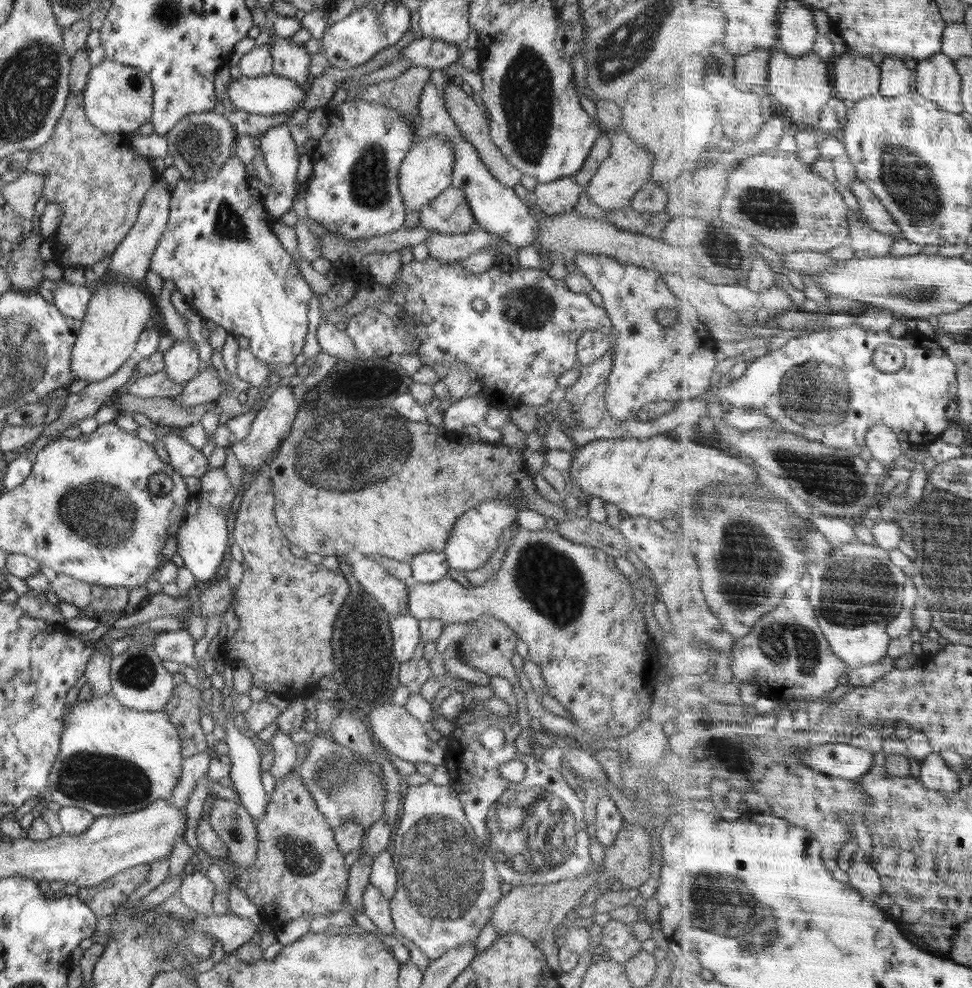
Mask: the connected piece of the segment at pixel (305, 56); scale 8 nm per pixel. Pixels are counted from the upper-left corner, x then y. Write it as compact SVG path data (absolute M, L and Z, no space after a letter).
M276 35L271 46L273 73L293 80L301 87L307 87L311 73L311 55L303 44L293 43L290 39Z

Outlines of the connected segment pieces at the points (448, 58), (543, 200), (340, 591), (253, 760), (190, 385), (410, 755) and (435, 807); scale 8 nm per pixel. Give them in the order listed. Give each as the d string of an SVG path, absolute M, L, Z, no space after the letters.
M430 37L414 39L408 46L402 48L401 57L411 60L413 66L423 66L431 70L446 68L450 64L460 62L459 47Z
M565 176L552 182L538 183L531 197L544 215L552 216L574 210L582 191L585 189L572 176Z
M264 472L256 473L250 483L244 486L244 490L240 492L240 506L238 506L238 512L234 517L234 530L232 530L232 536L234 536L234 542L238 544L238 548L241 548L243 552L243 561L241 562L243 566L243 576L239 586L236 588L233 595L233 608L236 616L239 618L239 627L234 633L231 639L223 641L219 646L220 658L226 663L229 663L232 668L237 667L242 664L247 667L252 674L252 684L256 688L261 688L274 694L275 692L290 692L290 688L296 688L298 692L302 694L308 694L312 690L312 686L316 686L316 682L320 680L323 676L327 674L339 674L336 672L336 668L340 664L336 664L337 658L333 656L333 650L331 647L332 633L334 630L334 621L339 609L339 606L344 604L347 594L349 593L349 584L346 582L345 576L340 572L340 570L331 571L328 570L324 565L314 565L314 563L308 561L308 559L299 558L295 556L291 551L289 544L290 542L283 535L283 532L280 530L278 523L276 522L274 515L274 504L275 496L273 495L272 483L269 477Z
M227 716L224 724L224 741L228 743L227 756L232 761L230 776L226 783L236 790L250 816L259 819L264 816L268 799L260 770L261 749L256 740L240 734L234 725L234 717Z
M211 364L199 370L199 373L188 381L183 391L176 397L171 397L174 402L183 406L196 406L206 404L210 400L216 400L222 392L220 376Z
M393 702L375 706L368 714L367 720L376 741L401 760L414 765L418 764L418 762L428 762L428 764L434 764L434 766L445 765L449 760L448 751L440 748L438 742L430 740L425 732L427 727L414 716L411 716L402 706L393 704Z
M426 783L406 787L402 795L400 816L392 836L397 889L389 900L389 909L392 922L400 934L412 940L429 959L435 959L451 948L476 942L501 899L500 883L503 880L494 868L492 857L488 856L475 835L454 789L449 785Z

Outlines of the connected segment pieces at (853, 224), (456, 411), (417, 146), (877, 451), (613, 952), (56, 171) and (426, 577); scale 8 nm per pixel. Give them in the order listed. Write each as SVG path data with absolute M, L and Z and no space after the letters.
M850 211L850 246L855 259L890 255L901 238L878 232L863 215Z
M482 394L462 397L444 410L441 426L460 433L463 433L466 426L477 426L478 433L475 438L490 444L501 442L502 431L491 429L486 422L489 407L489 402Z
M440 135L414 141L399 168L399 189L407 212L419 212L427 202L451 185L455 150L453 144Z
M886 421L877 422L867 436L867 446L870 448L874 458L881 460L887 465L888 470L894 468L894 462L900 454L908 454L900 446L900 436L892 425Z
M612 918L603 926L600 944L606 957L622 964L648 947L632 934L629 923Z
M77 92L67 98L62 116L58 119L52 136L36 150L31 151L27 170L45 176L41 190L49 202L62 205L64 215L60 227L51 241L54 243L54 262L60 264L65 271L68 268L81 267L86 269L94 264L108 259L115 252L118 244L134 227L138 211L144 196L154 181L160 177L150 167L150 160L137 154L129 145L129 139L123 134L106 134L98 130L83 111L83 92Z
M426 551L414 556L409 562L412 580L433 583L448 576L449 564L444 551Z

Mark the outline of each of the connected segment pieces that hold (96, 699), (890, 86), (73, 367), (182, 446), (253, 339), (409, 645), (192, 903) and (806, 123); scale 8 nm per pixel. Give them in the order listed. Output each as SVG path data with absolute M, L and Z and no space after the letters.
M96 693L90 700L86 700L86 702L78 700L68 710L66 716L64 716L64 730L62 730L62 738L60 738L60 754L57 755L58 758L56 758L52 770L50 770L50 784L47 787L45 800L58 802L62 806L83 808L95 817L118 816L142 810L155 800L169 799L172 796L172 790L177 786L182 776L182 763L184 762L184 758L181 754L182 747L180 747L178 729L170 723L164 710L158 712L138 712L136 710L130 710L130 708L125 708L111 693L106 694L106 696L100 696L100 694Z
M887 55L880 65L883 68L881 93L884 96L895 97L912 92L914 72L906 66L902 55Z
M106 274L96 291L92 292L88 310L81 318L81 329L69 365L73 380L98 382L114 375L128 358L135 355L136 343L156 310L155 304L138 287Z
M166 433L160 438L170 456L170 466L183 477L194 476L199 479L208 469L212 469L208 465L208 458L180 435Z
M235 154L226 160L214 176L208 177L205 181L181 179L171 192L168 224L162 237L158 240L158 246L154 250L154 256L152 256L152 262L150 262L150 271L154 271L157 276L161 276L165 281L174 281L176 289L184 295L186 303L200 317L213 320L216 325L222 326L230 335L234 335L237 338L240 336L248 338L249 349L252 351L254 358L258 358L270 371L273 366L281 368L290 366L292 363L294 364L296 356L304 348L304 338L306 338L306 333L308 332L306 315L310 306L309 301L314 293L311 286L306 283L306 280L301 275L293 257L286 252L273 230L268 226L271 222L271 217L263 205L264 199L264 197L257 199L251 193L248 176L245 172L245 164Z
M398 613L389 617L393 634L393 658L400 662L410 660L420 642L419 620L410 613Z
M197 869L192 874L184 875L178 891L180 900L190 910L206 916L214 914L213 898L217 890L204 872Z
M776 51L771 57L771 75L766 90L787 110L792 121L802 127L816 127L822 110L834 98L836 88L830 84L830 70L824 59L814 51L804 56L794 56L786 51Z

